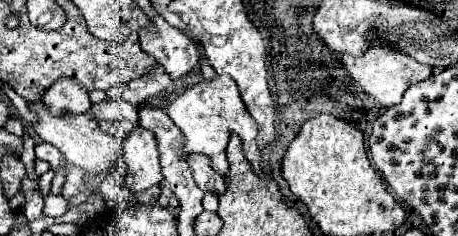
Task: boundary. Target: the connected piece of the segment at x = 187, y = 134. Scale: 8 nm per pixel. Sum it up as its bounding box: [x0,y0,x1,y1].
[166,76,260,176]

